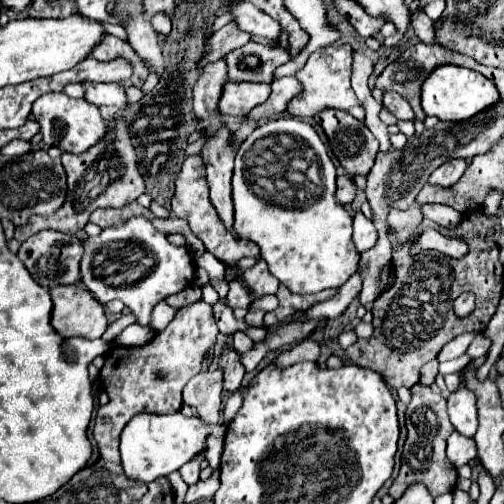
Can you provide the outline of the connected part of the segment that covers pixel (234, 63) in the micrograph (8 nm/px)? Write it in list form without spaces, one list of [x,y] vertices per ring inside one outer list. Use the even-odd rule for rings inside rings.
[[[247,44],[227,54],[229,80],[233,82],[267,82],[271,84],[275,68],[289,62],[285,48]]]

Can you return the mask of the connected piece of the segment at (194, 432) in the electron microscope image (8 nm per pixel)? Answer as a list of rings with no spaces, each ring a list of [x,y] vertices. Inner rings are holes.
[[[181,412],[169,416],[137,414],[121,434],[123,470],[129,478],[141,482],[153,482],[161,476],[169,476],[205,450],[205,440],[209,434],[213,434],[213,426],[205,424],[197,416],[187,418]]]

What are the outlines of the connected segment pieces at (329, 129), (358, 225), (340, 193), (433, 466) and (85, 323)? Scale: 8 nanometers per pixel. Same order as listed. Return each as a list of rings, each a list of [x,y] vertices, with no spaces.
[[[323,110],[315,116],[315,122],[329,138],[329,146],[339,164],[351,176],[367,176],[379,152],[379,142],[371,130],[343,110]]]
[[[361,212],[355,214],[355,220],[353,220],[353,242],[357,246],[359,252],[365,252],[369,248],[373,248],[377,244],[377,228],[375,224],[365,218]]]
[[[337,176],[337,200],[341,204],[351,204],[355,200],[355,192],[357,192],[357,186],[353,182],[353,178],[349,176]]]
[[[415,384],[411,388],[411,402],[407,406],[405,412],[405,424],[407,424],[407,440],[403,446],[403,454],[401,454],[401,470],[399,476],[395,478],[393,486],[389,488],[389,494],[399,500],[403,496],[403,492],[411,486],[411,484],[425,484],[431,492],[433,498],[447,494],[455,488],[457,484],[457,470],[455,466],[447,460],[445,456],[445,446],[447,446],[447,438],[455,432],[453,424],[449,422],[447,416],[447,402],[441,394],[435,394],[431,388],[423,386],[423,384]]]
[[[81,284],[51,288],[53,310],[51,324],[61,336],[83,336],[87,340],[101,338],[107,330],[103,306]]]

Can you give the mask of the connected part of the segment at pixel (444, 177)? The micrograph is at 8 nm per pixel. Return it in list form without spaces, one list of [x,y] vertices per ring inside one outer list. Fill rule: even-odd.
[[[451,160],[451,162],[439,166],[429,176],[429,184],[433,184],[433,186],[451,186],[453,182],[457,182],[463,176],[465,168],[467,168],[465,160]]]

